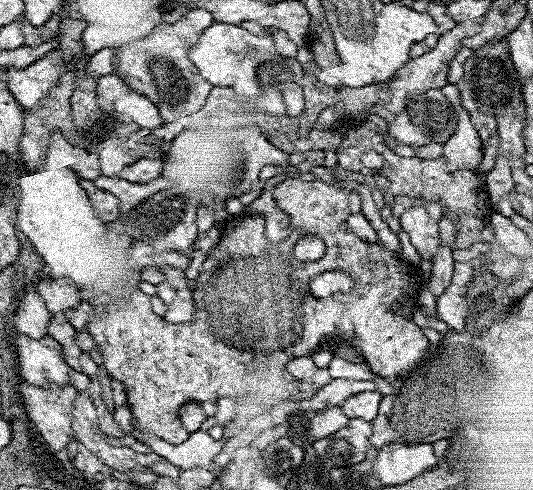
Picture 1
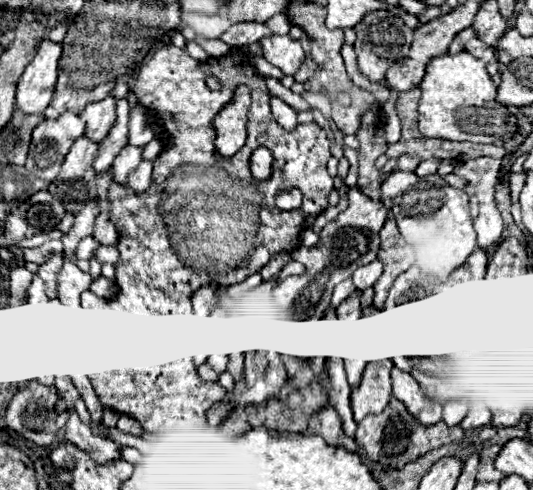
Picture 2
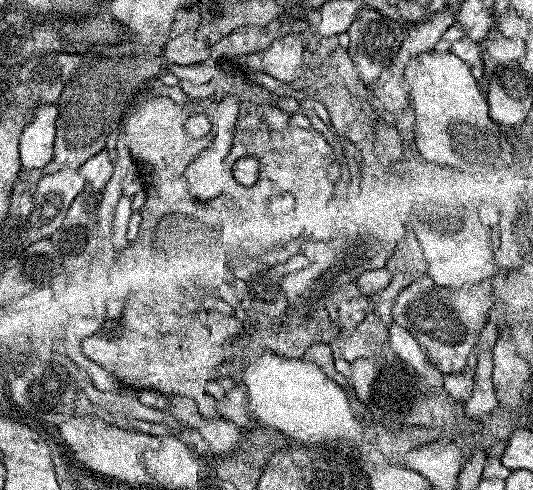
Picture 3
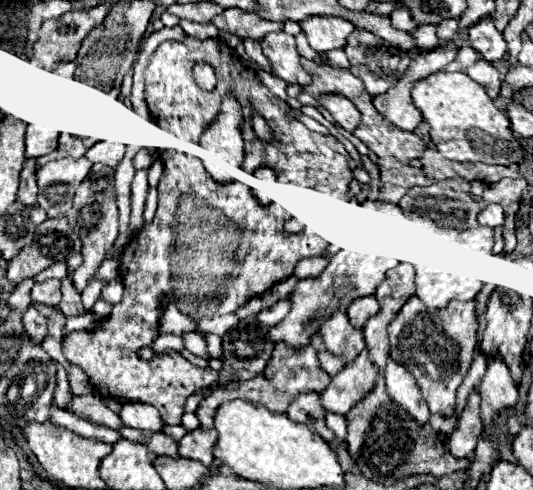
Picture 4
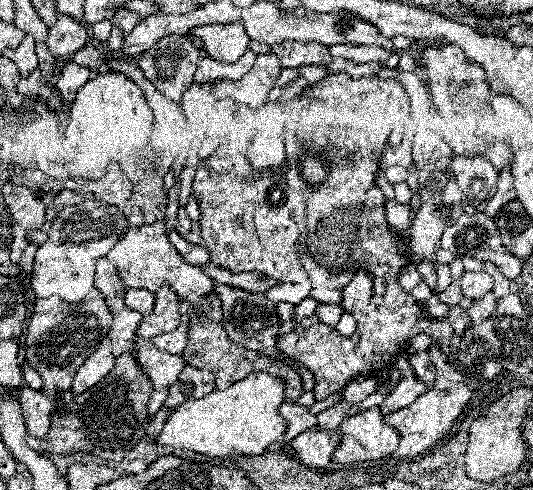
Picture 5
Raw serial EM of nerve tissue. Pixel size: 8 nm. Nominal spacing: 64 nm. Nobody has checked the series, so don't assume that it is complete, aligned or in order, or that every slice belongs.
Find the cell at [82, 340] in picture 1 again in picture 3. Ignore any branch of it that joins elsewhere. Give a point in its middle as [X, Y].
[187, 412]

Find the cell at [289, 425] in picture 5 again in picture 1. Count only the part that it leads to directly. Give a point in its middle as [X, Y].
[60, 292]

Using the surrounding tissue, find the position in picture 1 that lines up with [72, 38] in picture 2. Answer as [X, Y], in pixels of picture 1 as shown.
[435, 434]

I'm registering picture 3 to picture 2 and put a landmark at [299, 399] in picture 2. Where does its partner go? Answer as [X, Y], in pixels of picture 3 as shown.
[298, 335]

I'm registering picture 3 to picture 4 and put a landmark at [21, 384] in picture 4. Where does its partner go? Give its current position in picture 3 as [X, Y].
[44, 383]

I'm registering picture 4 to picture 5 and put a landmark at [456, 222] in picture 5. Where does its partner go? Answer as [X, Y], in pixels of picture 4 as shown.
[75, 228]

